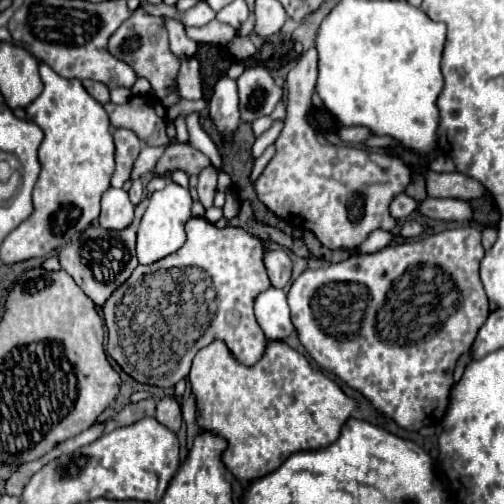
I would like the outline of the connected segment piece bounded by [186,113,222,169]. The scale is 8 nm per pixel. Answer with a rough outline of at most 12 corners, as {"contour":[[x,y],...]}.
{"contour":[[198,113],[188,115],[190,145],[222,165],[220,151],[198,123]]}

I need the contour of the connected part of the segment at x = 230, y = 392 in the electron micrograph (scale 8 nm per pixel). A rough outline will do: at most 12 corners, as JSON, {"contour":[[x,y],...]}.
{"contour":[[284,341],[194,357],[236,479],[328,447],[358,403]]}

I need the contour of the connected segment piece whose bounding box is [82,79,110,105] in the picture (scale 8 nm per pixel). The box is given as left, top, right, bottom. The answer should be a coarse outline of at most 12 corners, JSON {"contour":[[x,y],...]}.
{"contour":[[82,81],[96,101],[110,101],[110,89],[104,83]]}

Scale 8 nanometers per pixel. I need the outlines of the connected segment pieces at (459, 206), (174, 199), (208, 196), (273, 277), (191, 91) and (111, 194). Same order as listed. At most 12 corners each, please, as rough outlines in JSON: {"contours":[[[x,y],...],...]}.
{"contours":[[[432,199],[418,211],[432,219],[464,223],[472,207],[462,199]],[[188,189],[150,195],[136,243],[142,265],[176,253],[192,217]],[[206,167],[198,175],[200,203],[210,209],[218,173]],[[266,251],[264,265],[274,287],[290,281],[292,261],[286,251]],[[196,57],[182,61],[178,95],[202,99],[200,63]],[[124,189],[102,195],[98,217],[104,229],[124,229],[134,205]]]}

